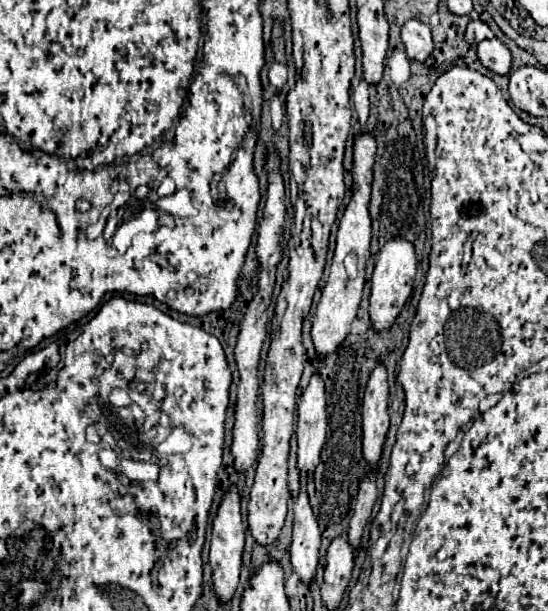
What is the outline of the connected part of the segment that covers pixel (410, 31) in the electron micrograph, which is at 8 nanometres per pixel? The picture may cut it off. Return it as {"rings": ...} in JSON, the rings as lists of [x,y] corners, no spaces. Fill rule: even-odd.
{"rings":[[[410,19],[402,25],[402,41],[408,57],[414,61],[426,61],[426,57],[434,49],[430,27],[416,19]]]}

